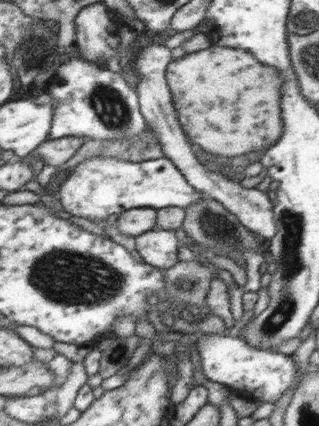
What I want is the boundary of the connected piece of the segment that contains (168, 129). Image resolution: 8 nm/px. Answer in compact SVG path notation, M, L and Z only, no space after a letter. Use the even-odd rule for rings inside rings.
M148 45L135 53L132 71L137 73L136 91L141 102L141 112L149 129L156 132L157 143L161 144L164 157L171 160L180 170L181 175L189 181L190 187L201 191L210 200L217 201L229 211L248 231L270 240L276 233L273 220L273 207L266 196L266 191L260 189L244 189L240 187L236 178L225 178L209 167L201 164L195 157L193 146L188 142L186 135L178 125L175 108L171 103L171 95L164 77L165 67L174 55L174 51L163 45Z

